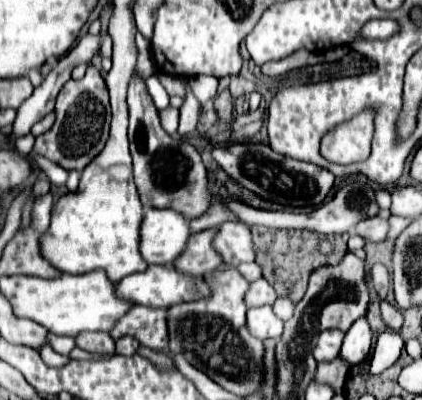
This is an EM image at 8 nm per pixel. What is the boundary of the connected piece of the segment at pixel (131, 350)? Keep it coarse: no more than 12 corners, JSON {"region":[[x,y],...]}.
{"region":[[133,337],[117,341],[117,353],[133,357],[139,349],[139,341]]}

